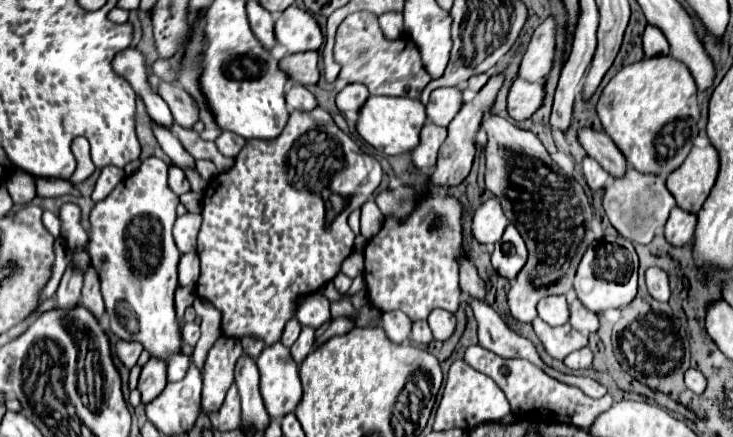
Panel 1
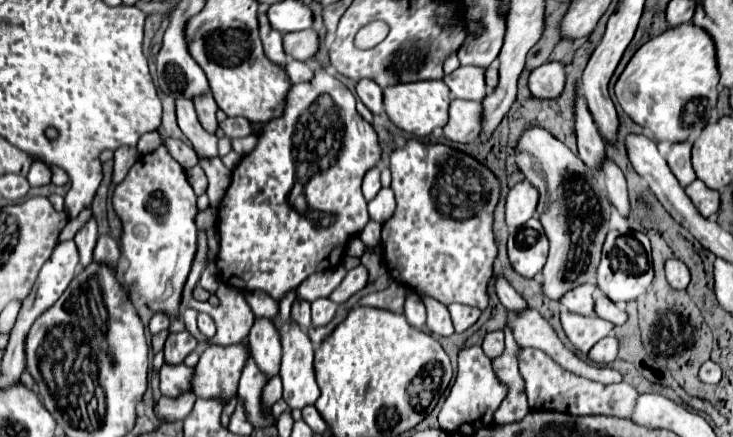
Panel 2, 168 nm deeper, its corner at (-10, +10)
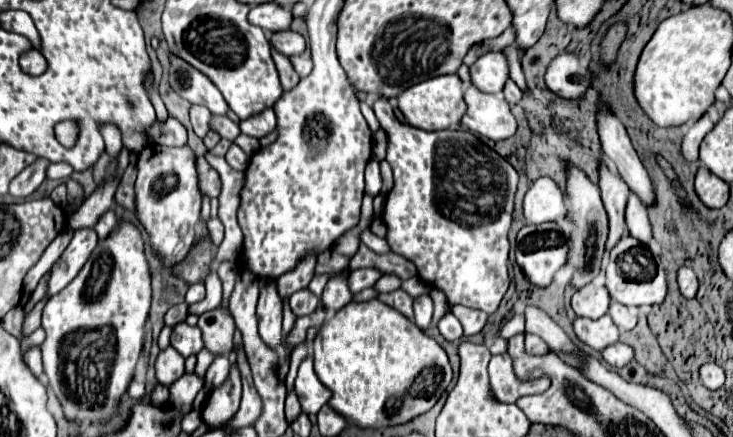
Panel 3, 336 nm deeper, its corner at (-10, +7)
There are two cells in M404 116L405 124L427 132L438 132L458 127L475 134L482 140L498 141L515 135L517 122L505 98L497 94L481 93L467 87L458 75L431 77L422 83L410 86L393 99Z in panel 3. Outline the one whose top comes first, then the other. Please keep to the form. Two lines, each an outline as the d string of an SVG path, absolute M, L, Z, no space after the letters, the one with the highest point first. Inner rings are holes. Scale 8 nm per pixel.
M458 75L431 77L402 91L393 99L393 103L402 111L405 124L427 132L443 131L458 127L458 123L466 112L465 101L462 99L463 88L464 84Z
M464 85L462 99L465 101L466 112L461 120L461 130L475 134L482 140L498 141L507 139L515 135L517 122L513 113L510 111L509 104L505 98L497 94L481 93L478 89L472 89Z

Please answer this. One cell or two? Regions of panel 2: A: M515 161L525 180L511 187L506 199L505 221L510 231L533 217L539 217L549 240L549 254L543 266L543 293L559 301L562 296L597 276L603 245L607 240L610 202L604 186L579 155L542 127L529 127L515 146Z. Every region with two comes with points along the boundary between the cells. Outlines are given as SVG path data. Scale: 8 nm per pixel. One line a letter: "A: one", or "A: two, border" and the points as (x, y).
A: two, border (525, 178), (538, 192), (536, 215)

